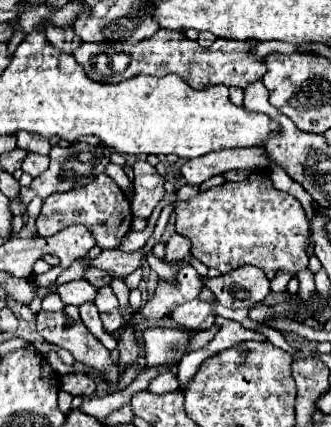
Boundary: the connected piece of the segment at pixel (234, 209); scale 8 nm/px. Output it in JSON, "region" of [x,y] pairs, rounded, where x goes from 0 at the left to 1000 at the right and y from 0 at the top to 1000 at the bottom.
{"region":[[[761,403],[749,422],[677,426],[598,459],[538,473],[532,487],[532,543],[580,562],[574,595],[610,618],[653,628],[659,637],[689,637],[719,618],[767,618],[798,637],[876,637],[900,642],[931,628],[931,557],[937,548],[931,511],[912,478],[870,450],[834,445],[804,403]]]}

